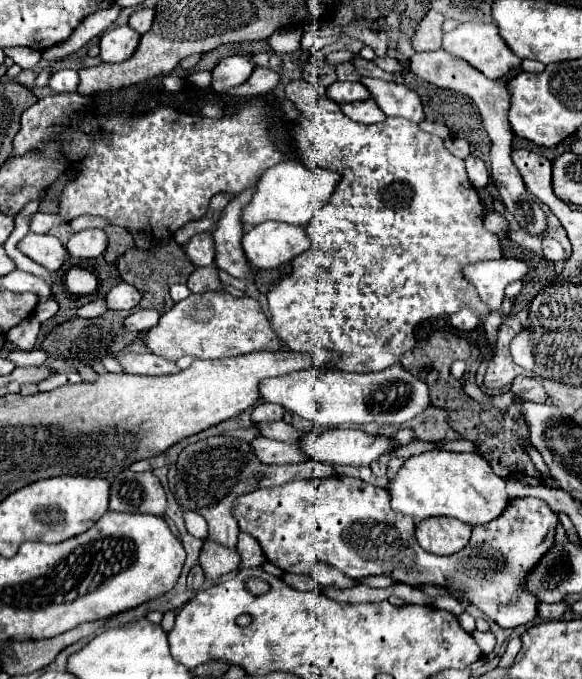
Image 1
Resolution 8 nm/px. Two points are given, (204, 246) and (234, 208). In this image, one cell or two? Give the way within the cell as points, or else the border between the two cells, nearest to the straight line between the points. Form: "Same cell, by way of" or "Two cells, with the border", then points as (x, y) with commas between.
Two cells, with the border (211, 232), (212, 239), (214, 240), (215, 245), (215, 257), (213, 264)

